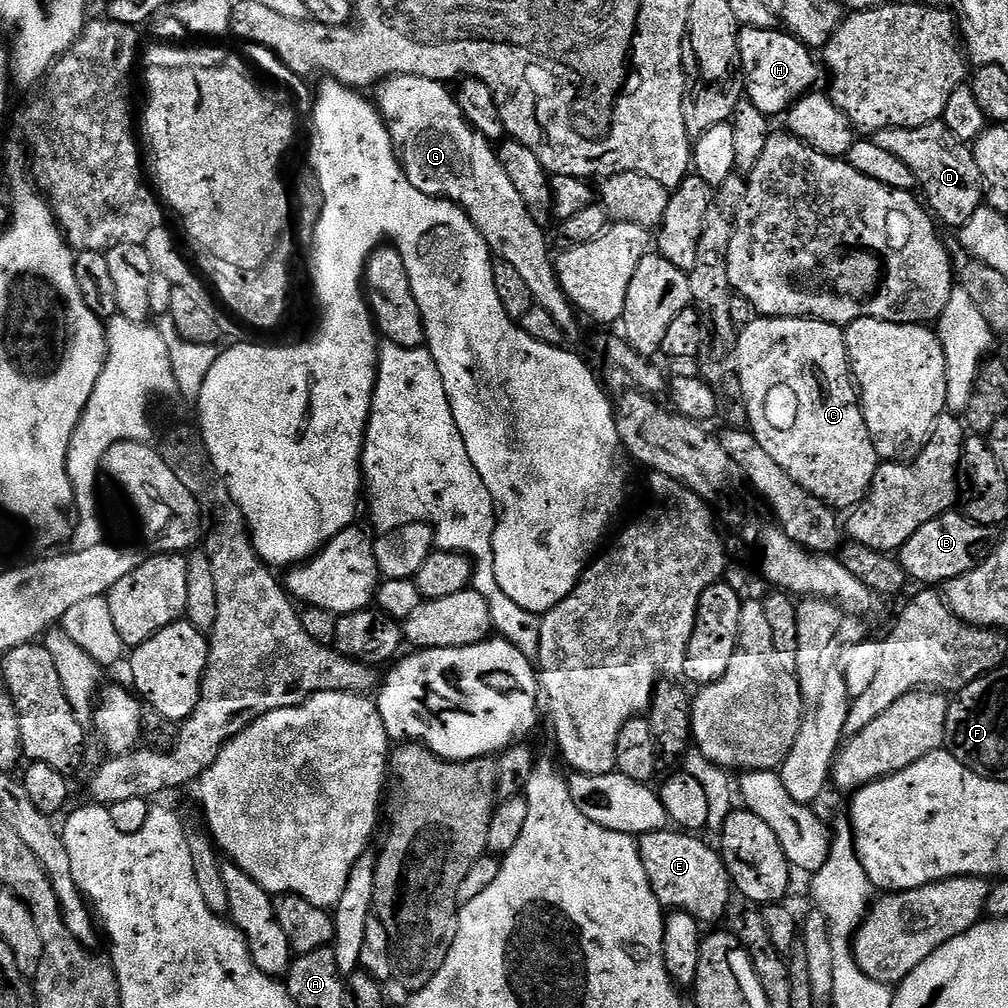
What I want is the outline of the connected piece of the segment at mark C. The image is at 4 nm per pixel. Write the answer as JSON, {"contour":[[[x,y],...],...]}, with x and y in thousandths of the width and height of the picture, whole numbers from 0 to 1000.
{"contour":[[[760,313],[745,317],[742,322],[733,326],[730,335],[730,373],[732,378],[734,377],[734,389],[738,392],[736,404],[740,410],[741,424],[756,442],[756,446],[760,446],[760,450],[764,450],[764,454],[768,454],[768,458],[772,458],[772,462],[776,462],[776,466],[780,466],[780,470],[784,470],[784,474],[792,478],[792,482],[804,486],[808,494],[812,494],[826,506],[834,506],[833,504],[844,506],[855,499],[857,492],[865,485],[867,470],[873,465],[875,459],[873,452],[869,449],[869,439],[863,435],[863,427],[859,427],[859,419],[853,406],[853,391],[849,378],[845,375],[845,364],[841,361],[837,331],[838,326],[832,321],[799,317],[793,313]]]}

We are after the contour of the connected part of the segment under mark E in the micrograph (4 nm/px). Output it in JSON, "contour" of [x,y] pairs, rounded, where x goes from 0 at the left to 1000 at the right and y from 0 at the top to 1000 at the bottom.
{"contour":[[[663,819],[652,825],[639,825],[633,831],[635,850],[656,901],[685,907],[698,919],[710,919],[722,905],[728,880],[715,846],[694,832],[698,831]]]}

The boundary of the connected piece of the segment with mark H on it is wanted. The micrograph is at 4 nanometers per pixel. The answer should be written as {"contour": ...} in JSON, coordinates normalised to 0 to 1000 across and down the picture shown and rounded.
{"contour":[[[735,27],[734,57],[736,58],[736,79],[740,84],[740,98],[760,116],[777,116],[795,95],[801,95],[811,86],[810,63],[812,67],[812,60],[811,57],[809,60],[806,56],[809,56],[807,49],[800,47],[795,40],[790,39],[781,30]]]}

